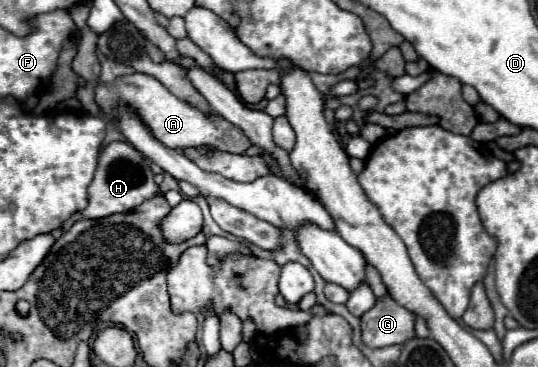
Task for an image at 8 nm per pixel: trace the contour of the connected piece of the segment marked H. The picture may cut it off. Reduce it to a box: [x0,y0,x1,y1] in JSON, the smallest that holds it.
[82,141,162,219]

